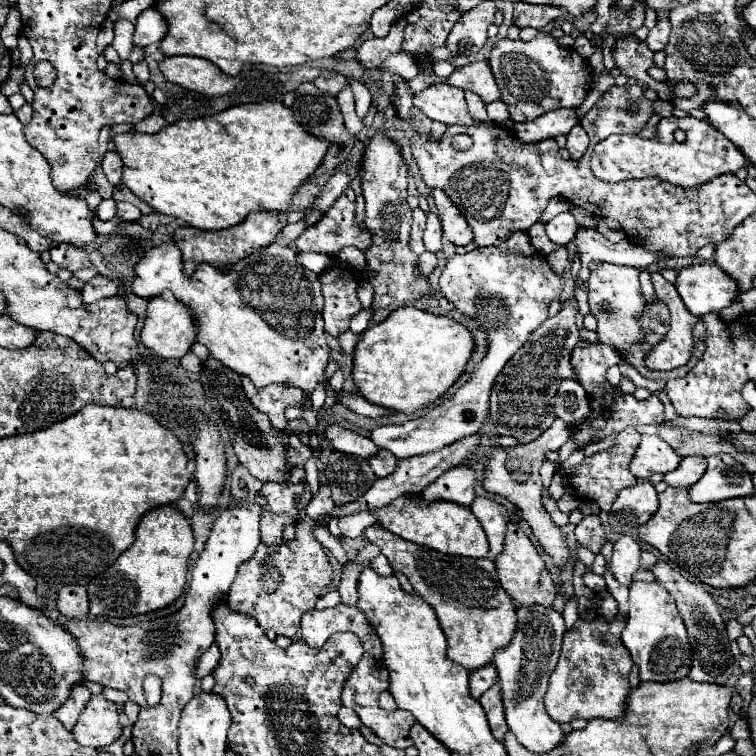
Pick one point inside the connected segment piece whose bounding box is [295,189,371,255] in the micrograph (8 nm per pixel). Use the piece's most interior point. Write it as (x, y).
(335, 230)

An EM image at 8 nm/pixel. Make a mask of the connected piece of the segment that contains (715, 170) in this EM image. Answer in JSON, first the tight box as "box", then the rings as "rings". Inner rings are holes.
{"box":[591,117,747,189],"rings":[[[695,117],[661,119],[651,139],[643,139],[639,135],[611,135],[609,139],[599,141],[591,155],[591,171],[597,179],[617,183],[623,179],[655,177],[683,189],[699,187],[723,173],[735,173],[743,165],[747,165],[743,153],[735,145],[731,145],[731,141],[727,141],[723,133],[715,131],[705,121],[699,121]],[[675,129],[683,129],[687,133],[687,139],[683,143],[675,141]]]}

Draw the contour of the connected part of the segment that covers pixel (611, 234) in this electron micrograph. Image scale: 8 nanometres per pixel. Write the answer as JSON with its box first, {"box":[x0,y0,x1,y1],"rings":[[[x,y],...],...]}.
{"box":[597,219,625,243],"rings":[[[603,219],[599,220],[597,230],[603,234],[609,241],[613,243],[618,243],[625,239],[625,231],[620,230],[612,230],[609,227],[607,227],[606,223]]]}

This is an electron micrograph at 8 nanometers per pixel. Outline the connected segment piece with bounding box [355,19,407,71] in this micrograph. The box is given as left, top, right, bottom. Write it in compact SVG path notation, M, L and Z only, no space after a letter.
M399 19L397 23L391 25L391 31L387 37L363 41L355 51L355 57L357 57L357 63L361 65L361 69L367 71L371 67L381 67L389 55L399 53L401 45L403 45L405 27L407 27L407 19Z

